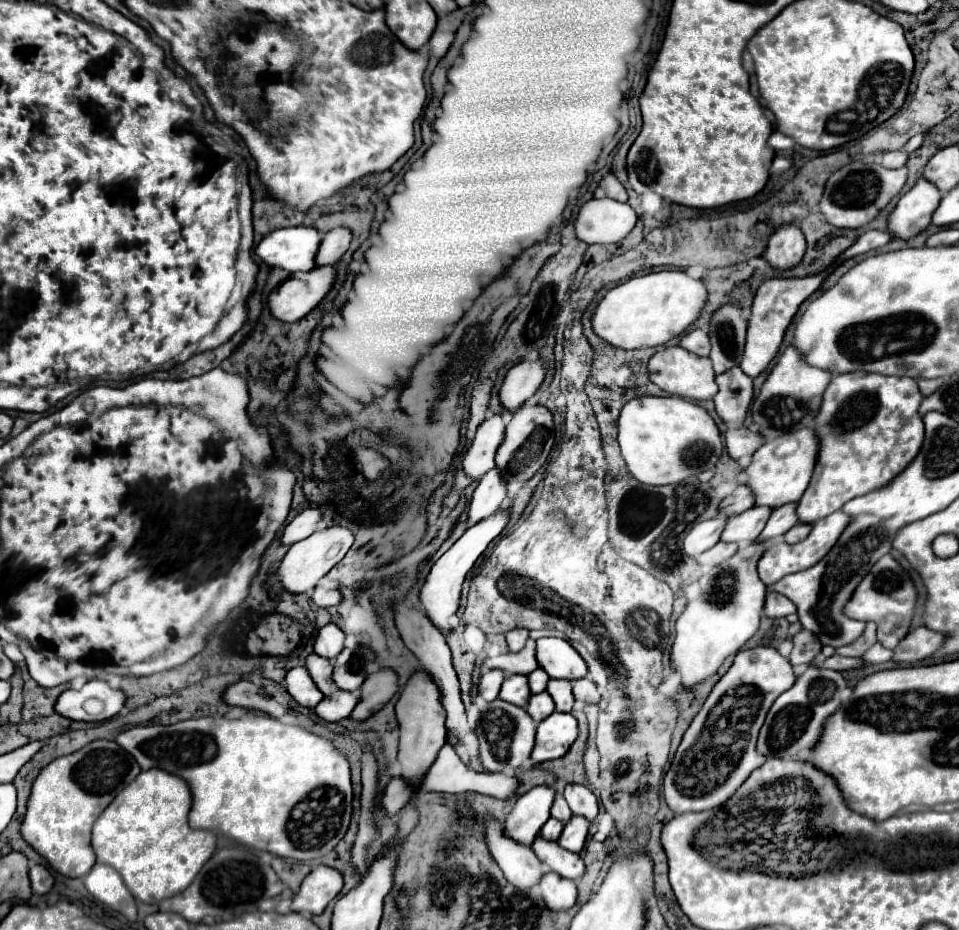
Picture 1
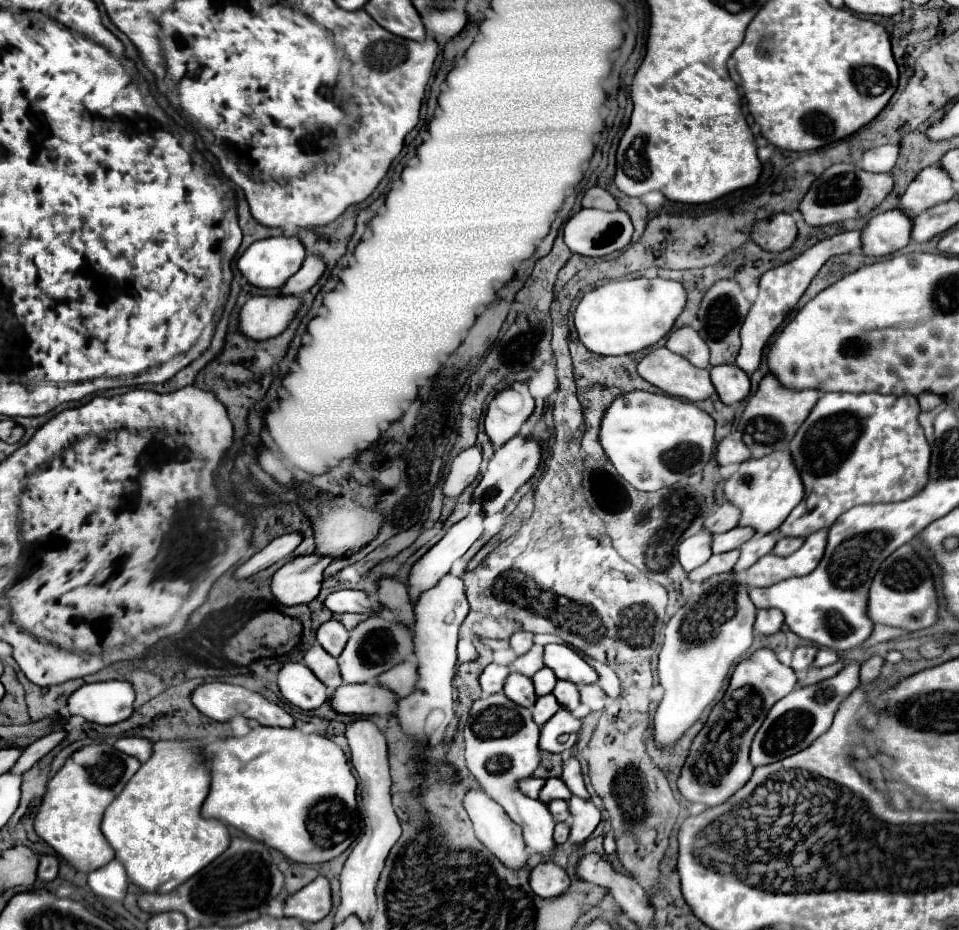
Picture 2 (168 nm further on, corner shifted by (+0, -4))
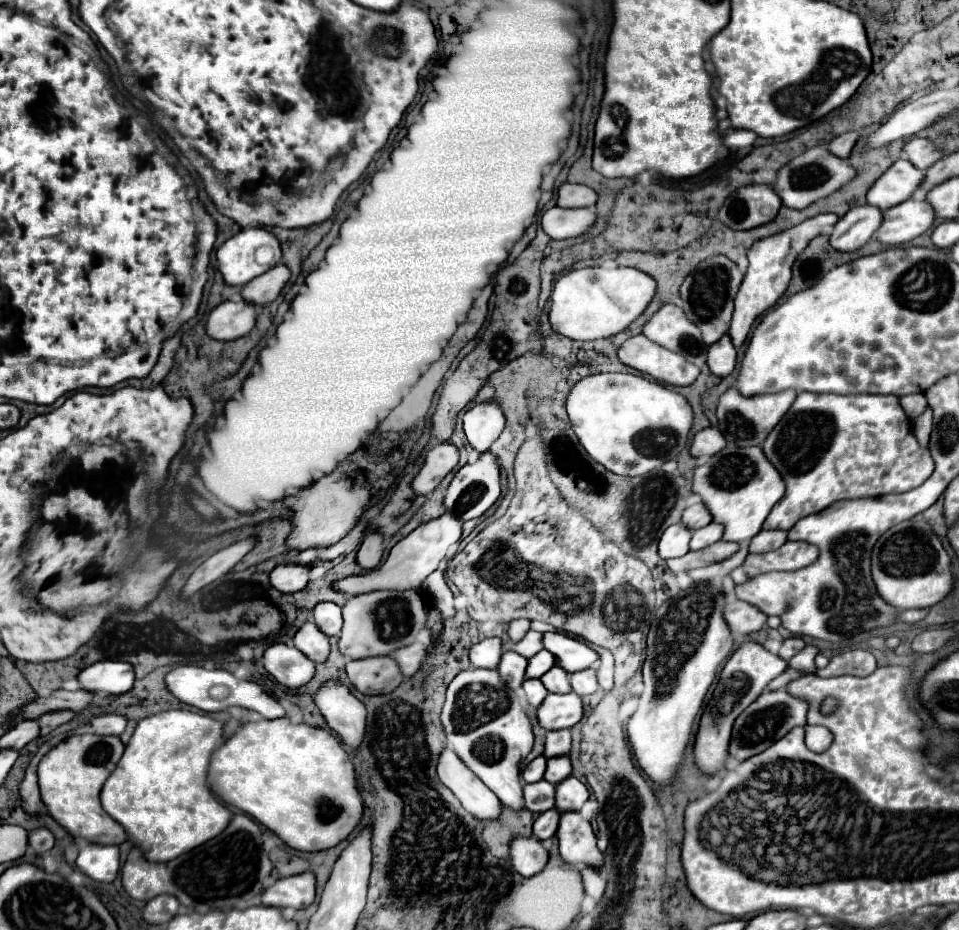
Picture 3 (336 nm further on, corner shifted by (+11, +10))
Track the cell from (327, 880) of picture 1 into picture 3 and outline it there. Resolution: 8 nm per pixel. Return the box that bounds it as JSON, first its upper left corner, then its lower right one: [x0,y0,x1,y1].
[261,872,315,908]

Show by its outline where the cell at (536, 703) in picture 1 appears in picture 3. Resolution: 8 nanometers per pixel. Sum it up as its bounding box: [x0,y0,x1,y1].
[523,678,549,708]

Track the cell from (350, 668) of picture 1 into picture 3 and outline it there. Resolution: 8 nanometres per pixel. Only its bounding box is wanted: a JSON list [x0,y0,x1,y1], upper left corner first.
[339,590,429,660]

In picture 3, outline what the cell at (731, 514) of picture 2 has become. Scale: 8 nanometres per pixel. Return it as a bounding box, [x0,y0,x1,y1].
[683,502,711,530]

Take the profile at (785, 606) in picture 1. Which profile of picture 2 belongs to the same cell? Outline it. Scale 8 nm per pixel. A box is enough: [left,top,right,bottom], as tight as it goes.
[754,608,784,634]

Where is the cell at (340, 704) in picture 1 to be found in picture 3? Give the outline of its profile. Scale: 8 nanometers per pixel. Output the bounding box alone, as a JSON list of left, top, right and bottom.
[347,656,403,696]

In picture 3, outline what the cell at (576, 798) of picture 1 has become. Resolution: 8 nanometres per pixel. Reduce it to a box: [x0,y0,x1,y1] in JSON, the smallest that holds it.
[545,730,571,758]

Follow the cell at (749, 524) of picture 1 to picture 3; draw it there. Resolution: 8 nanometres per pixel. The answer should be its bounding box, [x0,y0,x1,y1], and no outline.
[689,522,723,550]

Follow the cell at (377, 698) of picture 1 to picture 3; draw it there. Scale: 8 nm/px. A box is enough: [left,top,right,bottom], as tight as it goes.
[391,642,427,678]

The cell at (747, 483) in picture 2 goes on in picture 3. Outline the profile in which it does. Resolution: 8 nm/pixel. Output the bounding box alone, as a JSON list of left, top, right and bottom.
[691,446,785,544]

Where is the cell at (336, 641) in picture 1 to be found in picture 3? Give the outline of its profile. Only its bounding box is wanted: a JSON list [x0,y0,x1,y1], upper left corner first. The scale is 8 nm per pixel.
[313,602,343,636]

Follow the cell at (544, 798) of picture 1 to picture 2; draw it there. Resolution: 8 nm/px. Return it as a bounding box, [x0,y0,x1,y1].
[538,778,570,804]

